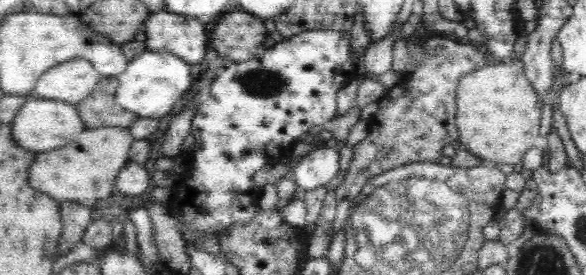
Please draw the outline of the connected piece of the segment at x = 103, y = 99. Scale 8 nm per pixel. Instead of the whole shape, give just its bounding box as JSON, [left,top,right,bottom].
[76,76,140,128]

